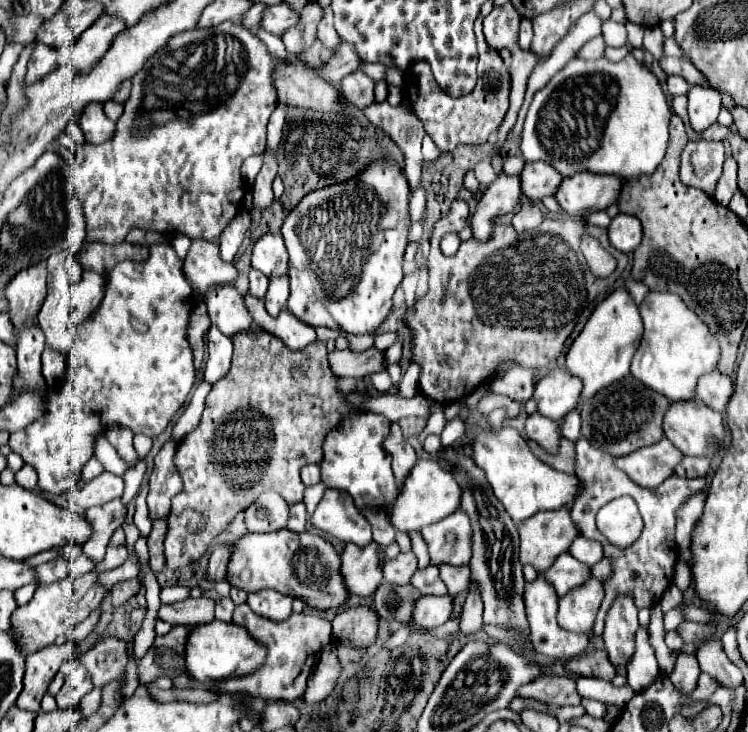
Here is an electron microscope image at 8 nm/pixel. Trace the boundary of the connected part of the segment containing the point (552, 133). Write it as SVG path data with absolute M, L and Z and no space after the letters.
M626 55L618 63L612 63L606 57L596 61L572 59L534 95L524 121L520 149L526 161L546 161L564 177L590 171L602 175L622 175L624 179L630 179L636 175L654 173L662 161L668 143L670 117L672 111L658 77L632 55Z

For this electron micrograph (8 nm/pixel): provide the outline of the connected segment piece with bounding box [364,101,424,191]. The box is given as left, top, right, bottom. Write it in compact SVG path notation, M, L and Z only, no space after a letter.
M387 101L373 103L364 109L364 115L372 125L376 125L402 149L406 157L406 179L410 189L418 189L422 171L422 137L424 125L412 113L408 105L393 107Z

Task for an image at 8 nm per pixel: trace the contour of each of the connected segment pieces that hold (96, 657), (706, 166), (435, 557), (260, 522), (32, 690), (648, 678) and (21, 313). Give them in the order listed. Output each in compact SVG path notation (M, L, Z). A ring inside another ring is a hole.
M104 637L90 651L78 657L78 663L90 671L94 687L104 687L106 683L120 679L128 663L128 649L122 639Z
M696 139L688 141L680 157L680 181L688 187L702 189L714 197L716 183L722 177L724 143Z
M462 511L424 527L420 533L428 545L432 565L466 565L470 561L470 521Z
M274 491L262 493L254 505L244 509L248 533L268 533L284 529L288 521L288 503Z
M64 641L62 645L50 645L26 657L24 689L16 701L20 709L38 713L40 701L48 691L50 681L66 661L74 661L80 655L80 645L76 641Z
M646 627L638 629L636 633L636 651L630 657L628 665L626 665L626 677L628 677L628 685L640 693L644 689L648 689L654 679L660 675L656 657L654 657L654 649L648 643L648 631Z
M46 261L34 265L10 281L4 295L10 301L10 317L16 323L30 323L36 319L46 299Z

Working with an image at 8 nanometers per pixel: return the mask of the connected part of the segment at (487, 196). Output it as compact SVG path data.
M500 173L484 191L476 207L476 213L472 217L474 237L480 241L486 241L490 237L492 221L496 221L500 215L512 213L520 203L520 197L522 197L520 175Z

